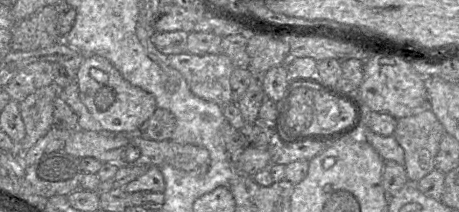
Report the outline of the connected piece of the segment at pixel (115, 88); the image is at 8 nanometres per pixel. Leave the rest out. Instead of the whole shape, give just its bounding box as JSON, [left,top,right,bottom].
[77,55,157,132]

